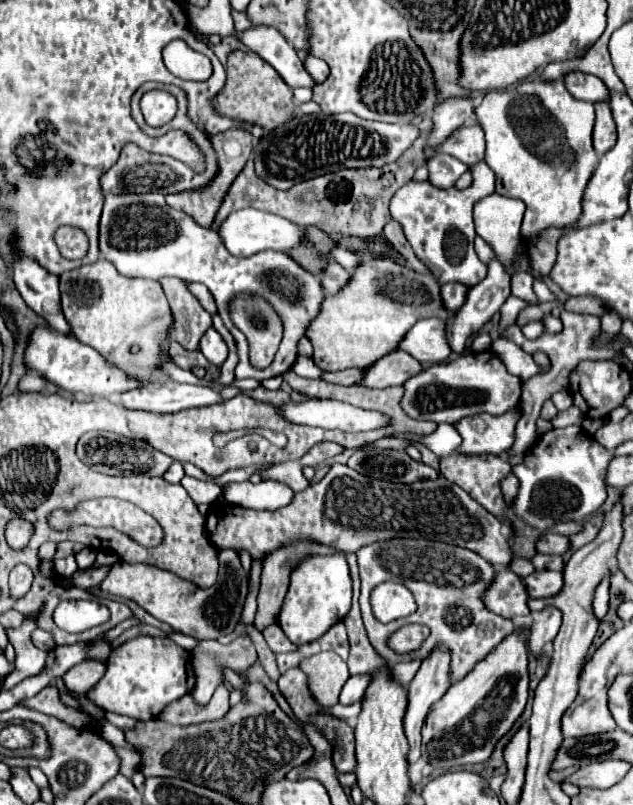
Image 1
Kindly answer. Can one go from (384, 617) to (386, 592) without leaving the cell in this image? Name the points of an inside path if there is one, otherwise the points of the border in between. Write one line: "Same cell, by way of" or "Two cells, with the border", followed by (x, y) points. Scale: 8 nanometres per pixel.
Same cell, by way of (381, 605)

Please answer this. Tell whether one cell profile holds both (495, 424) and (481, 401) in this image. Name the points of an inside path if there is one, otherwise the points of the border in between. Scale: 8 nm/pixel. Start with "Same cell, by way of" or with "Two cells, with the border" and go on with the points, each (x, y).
Two cells, with the border (453, 424), (463, 419), (463, 417), (476, 415), (477, 413), (485, 412), (491, 415), (502, 415), (509, 411), (509, 409), (519, 406)

